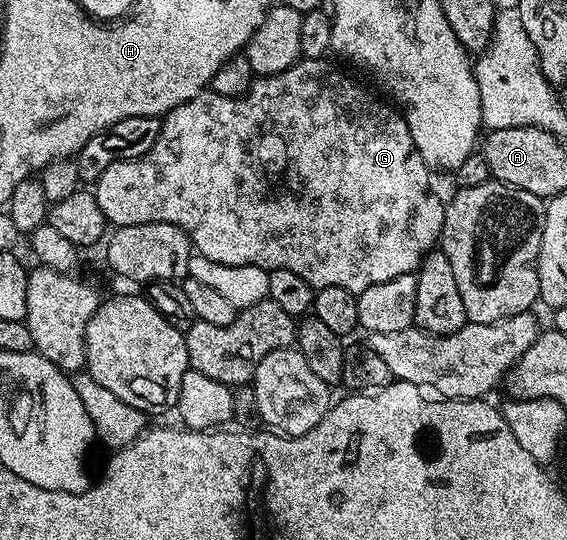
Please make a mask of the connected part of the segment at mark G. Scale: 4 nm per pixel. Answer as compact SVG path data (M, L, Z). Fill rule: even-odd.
M327 57L323 58L305 58L293 61L289 70L280 70L277 74L268 74L265 78L257 77L249 86L248 90L242 96L231 98L222 94L213 92L203 92L194 96L192 99L186 100L185 103L178 104L173 110L167 111L163 115L160 124L160 134L156 137L156 142L152 147L140 155L138 158L131 160L121 160L115 162L110 168L106 168L106 172L102 174L100 179L94 184L94 193L98 204L104 212L105 219L113 227L133 226L134 224L146 224L147 222L169 222L174 224L180 230L183 230L189 243L194 247L195 253L206 256L210 260L214 260L218 264L250 264L251 266L261 266L264 270L289 270L290 272L298 272L298 276L302 276L302 280L306 280L313 288L322 286L337 286L338 288L346 288L352 294L361 294L366 288L370 288L374 284L382 284L386 280L394 280L394 276L402 276L403 274L411 274L419 271L424 265L425 257L432 253L434 247L440 241L440 229L444 223L445 199L440 199L440 194L436 191L436 186L432 183L433 167L428 165L423 156L416 151L414 140L410 136L410 128L408 122L404 119L403 113L395 105L389 104L387 101L379 102L362 83L356 78L351 78L344 70L339 70L335 66L335 61L328 62Z

